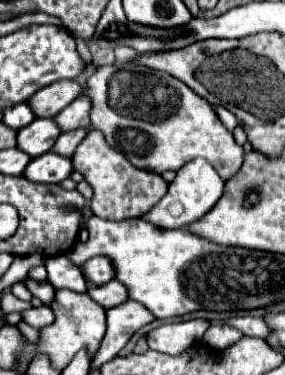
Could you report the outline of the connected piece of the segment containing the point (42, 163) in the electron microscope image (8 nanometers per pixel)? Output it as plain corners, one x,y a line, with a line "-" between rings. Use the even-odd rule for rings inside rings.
47,152
29,162
25,170
25,178
29,178
31,182
43,182
43,184
55,182
57,184
57,182
67,180
71,172
73,172
71,158
55,154
55,152

